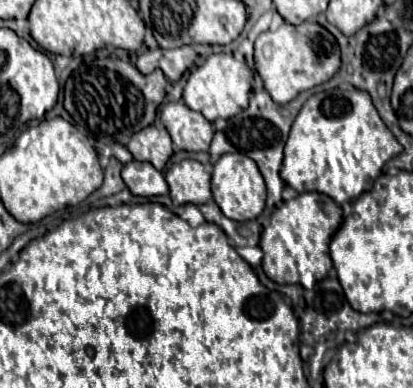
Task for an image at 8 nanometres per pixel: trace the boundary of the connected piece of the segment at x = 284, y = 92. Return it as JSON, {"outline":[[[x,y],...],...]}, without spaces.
{"outline":[[[303,22],[299,26],[283,24],[279,30],[263,32],[255,40],[255,64],[271,98],[277,104],[287,104],[299,92],[327,82],[339,70],[339,44],[319,22]]]}

